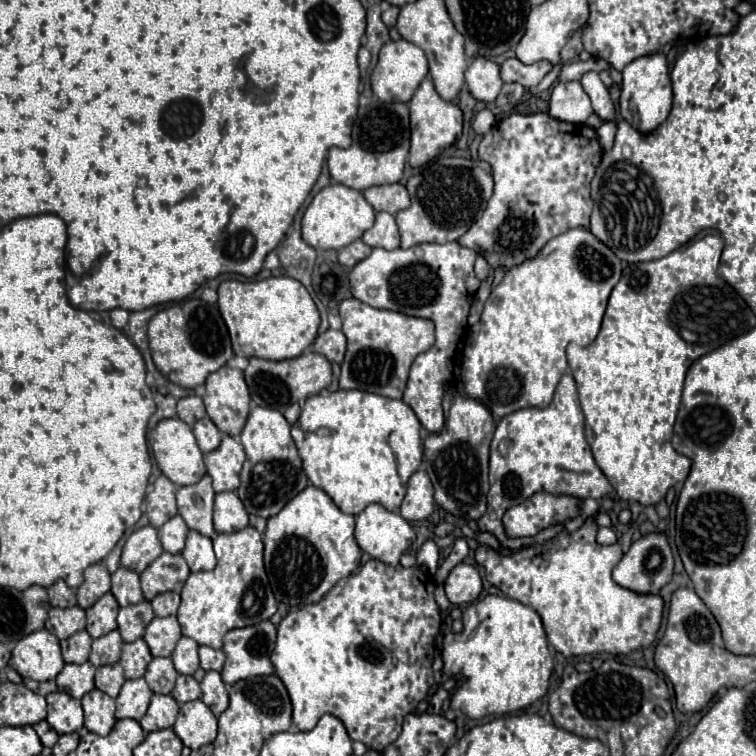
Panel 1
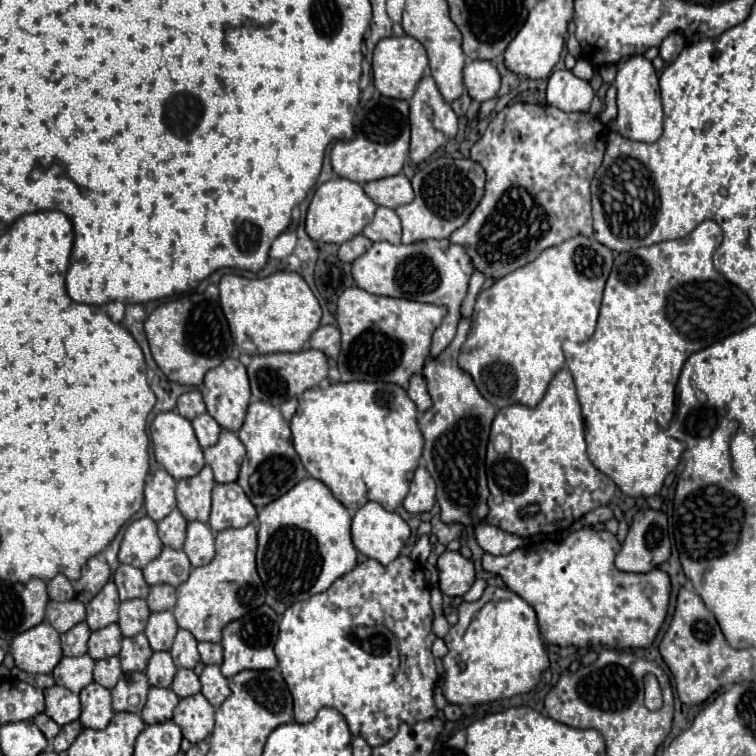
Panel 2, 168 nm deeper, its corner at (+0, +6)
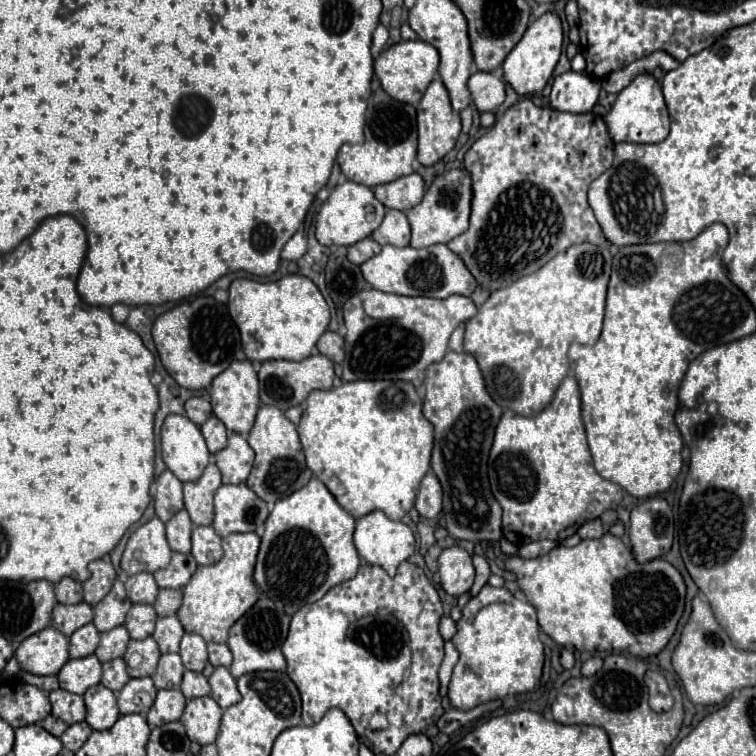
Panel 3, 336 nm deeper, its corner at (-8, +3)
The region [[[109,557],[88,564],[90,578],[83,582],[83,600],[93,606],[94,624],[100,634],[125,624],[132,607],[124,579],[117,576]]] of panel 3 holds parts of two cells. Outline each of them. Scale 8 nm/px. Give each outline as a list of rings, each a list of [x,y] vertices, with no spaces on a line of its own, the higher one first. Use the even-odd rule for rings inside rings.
[[[109,557],[91,561],[88,564],[90,578],[83,582],[83,600],[91,606],[99,603],[109,593],[118,577]]]
[[[117,577],[109,593],[93,606],[94,624],[100,634],[125,624],[126,615],[132,607],[125,590],[124,579]]]

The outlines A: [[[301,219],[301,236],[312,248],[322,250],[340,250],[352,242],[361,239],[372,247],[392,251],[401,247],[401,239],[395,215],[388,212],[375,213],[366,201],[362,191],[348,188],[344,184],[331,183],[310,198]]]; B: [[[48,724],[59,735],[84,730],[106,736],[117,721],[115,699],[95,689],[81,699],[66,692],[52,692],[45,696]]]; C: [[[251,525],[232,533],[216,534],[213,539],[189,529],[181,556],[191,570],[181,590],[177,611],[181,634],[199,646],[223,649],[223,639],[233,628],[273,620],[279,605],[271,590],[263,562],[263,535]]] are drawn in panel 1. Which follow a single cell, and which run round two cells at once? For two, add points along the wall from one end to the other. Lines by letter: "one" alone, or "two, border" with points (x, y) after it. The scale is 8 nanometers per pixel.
A: two, border (375, 213), (372, 225), (361, 236), (361, 239)
B: two, border (81, 699), (83, 726), (85, 729)
C: two, border (213, 539), (212, 548), (216, 558), (215, 565), (211, 569), (191, 573)

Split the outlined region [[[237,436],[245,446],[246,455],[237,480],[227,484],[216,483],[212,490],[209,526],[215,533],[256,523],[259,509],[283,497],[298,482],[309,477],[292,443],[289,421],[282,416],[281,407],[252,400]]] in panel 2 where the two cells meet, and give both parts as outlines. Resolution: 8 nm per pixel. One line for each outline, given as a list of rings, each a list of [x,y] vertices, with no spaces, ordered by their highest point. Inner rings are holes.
[[[257,399],[252,400],[237,436],[245,446],[246,455],[235,481],[257,510],[264,509],[270,502],[283,497],[283,494],[288,493],[298,482],[309,477],[292,443],[289,421],[282,416],[281,407]]]
[[[236,481],[216,483],[212,490],[209,526],[217,533],[226,528],[242,528],[256,523],[258,510]]]

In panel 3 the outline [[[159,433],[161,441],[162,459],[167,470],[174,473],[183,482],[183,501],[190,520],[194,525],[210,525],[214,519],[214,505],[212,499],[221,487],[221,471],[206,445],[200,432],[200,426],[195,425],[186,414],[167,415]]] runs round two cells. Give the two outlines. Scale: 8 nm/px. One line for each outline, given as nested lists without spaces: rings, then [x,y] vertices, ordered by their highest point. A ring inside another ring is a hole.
[[[186,414],[167,415],[159,433],[162,459],[167,470],[183,483],[196,481],[212,455],[200,432]]]
[[[215,462],[206,465],[196,481],[183,483],[183,501],[194,525],[210,525],[214,519],[212,499],[221,487],[221,471]]]

